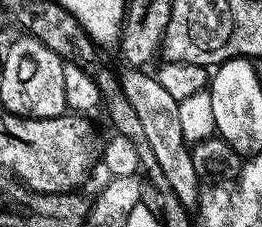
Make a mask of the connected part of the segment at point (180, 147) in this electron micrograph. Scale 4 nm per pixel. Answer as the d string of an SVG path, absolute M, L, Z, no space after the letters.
M128 69L125 72L122 75L124 92L132 100L134 109L140 113L142 129L146 129L146 141L150 141L150 149L154 149L154 157L158 157L158 165L162 165L162 173L166 173L170 189L178 193L178 201L182 201L184 207L195 208L202 190L202 175L194 165L189 144L182 137L182 125L178 118L180 100L170 97L170 93L158 85L155 74L144 69Z

